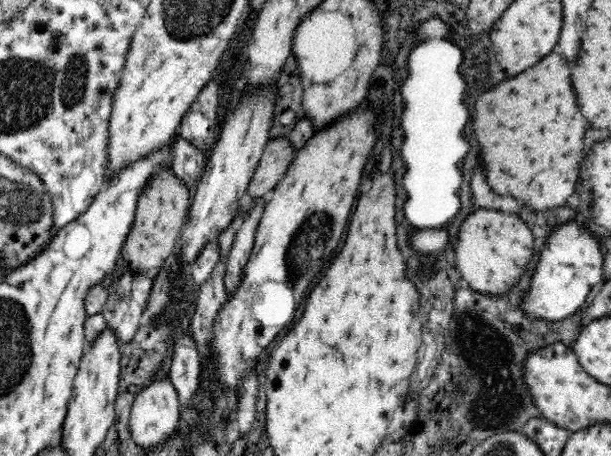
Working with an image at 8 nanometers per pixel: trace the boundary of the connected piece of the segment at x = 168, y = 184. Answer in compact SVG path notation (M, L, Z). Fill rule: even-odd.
M161 168L154 174L149 185L137 200L135 220L129 236L125 238L122 250L122 264L137 272L151 272L154 274L159 268L167 264L171 250L175 248L177 238L181 234L181 226L188 219L188 212L192 201L192 191L187 189L171 168Z

